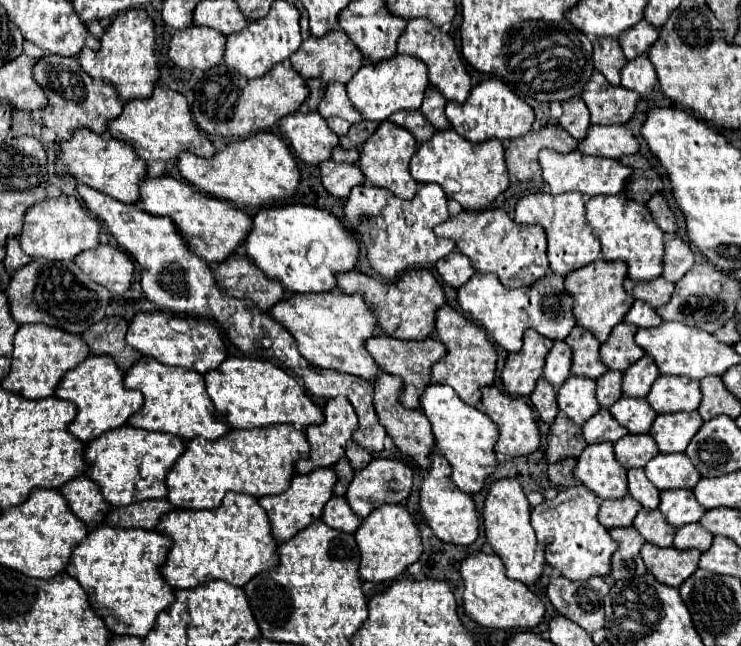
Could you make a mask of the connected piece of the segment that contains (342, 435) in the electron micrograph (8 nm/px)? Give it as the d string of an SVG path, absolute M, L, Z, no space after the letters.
M332 397L324 407L324 421L304 429L310 443L308 459L296 461L296 473L310 473L318 467L332 467L344 457L344 447L358 427L354 407L346 397Z

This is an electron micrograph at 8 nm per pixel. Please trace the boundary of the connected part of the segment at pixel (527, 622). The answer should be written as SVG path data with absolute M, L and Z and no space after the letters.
M470 553L460 563L464 581L464 611L482 627L490 629L530 629L542 621L544 603L520 581L510 581L502 561L494 553Z

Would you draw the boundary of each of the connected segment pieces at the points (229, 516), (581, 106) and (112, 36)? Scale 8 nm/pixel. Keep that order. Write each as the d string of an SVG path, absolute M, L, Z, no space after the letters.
M230 491L218 509L172 509L164 513L156 531L172 541L162 563L162 577L172 589L190 589L212 579L242 587L256 573L276 565L276 541L270 533L266 511L252 495Z
M572 97L568 101L562 101L562 117L558 119L558 125L568 131L574 139L582 139L588 125L590 125L590 113L586 103L580 97Z
M130 9L126 13L120 13L100 37L100 51L92 51L84 47L78 55L78 61L90 77L110 81L122 101L150 97L154 89L154 81L158 79L152 19L142 9Z

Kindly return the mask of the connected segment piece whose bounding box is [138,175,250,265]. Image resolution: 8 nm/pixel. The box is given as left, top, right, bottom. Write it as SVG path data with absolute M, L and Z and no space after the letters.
M168 175L142 179L138 205L150 215L170 217L184 237L188 249L208 265L216 265L218 261L224 261L230 253L234 253L234 249L246 239L246 233L250 229L250 217L236 209L232 203L216 197L206 197L192 185Z

